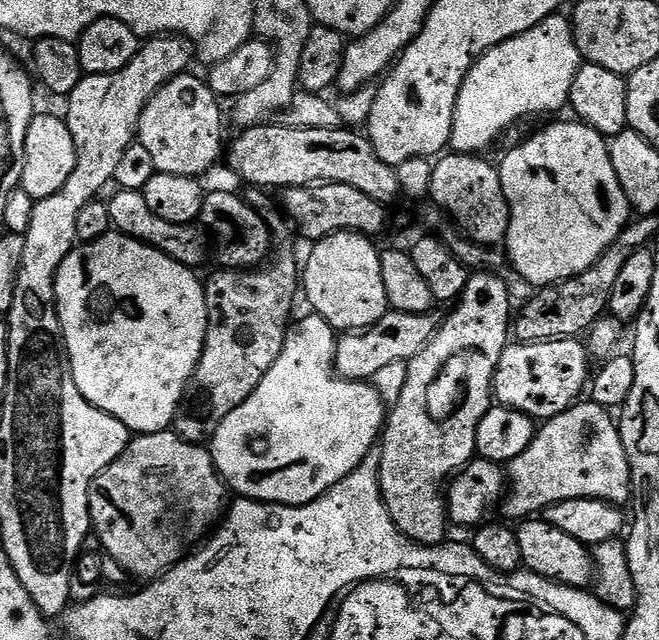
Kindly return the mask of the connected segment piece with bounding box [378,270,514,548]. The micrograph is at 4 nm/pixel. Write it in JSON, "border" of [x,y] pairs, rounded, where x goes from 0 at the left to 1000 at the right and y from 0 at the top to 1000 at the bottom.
{"border":[[[722,422],[712,430],[707,450],[690,470],[686,489],[663,511],[656,533],[622,564],[616,603],[601,631],[593,633],[574,689],[577,709],[577,770],[598,822],[627,850],[660,856],[675,848],[683,827],[675,763],[686,745],[724,711],[722,680],[731,653],[748,636],[747,591],[766,544],[774,536],[777,469],[765,438],[747,422]]]}

